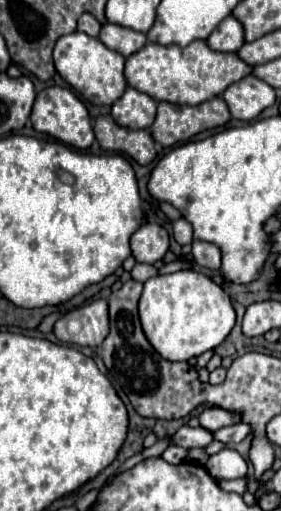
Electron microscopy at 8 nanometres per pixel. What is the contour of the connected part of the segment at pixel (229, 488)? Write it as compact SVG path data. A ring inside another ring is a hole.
M247 478L234 480L221 480L218 482L219 486L227 492L236 492L243 495L247 491Z

